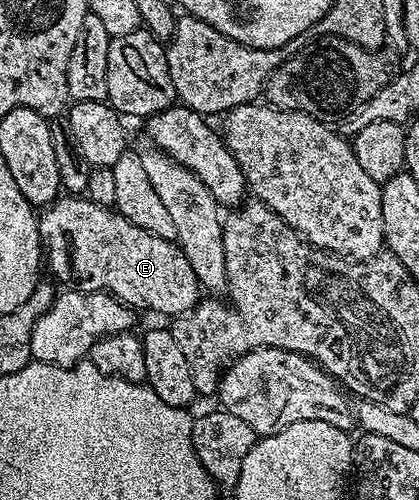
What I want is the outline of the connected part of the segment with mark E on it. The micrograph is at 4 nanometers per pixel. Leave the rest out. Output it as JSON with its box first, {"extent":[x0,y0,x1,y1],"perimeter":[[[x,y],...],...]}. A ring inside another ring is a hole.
{"extent":[38,197,202,317],"perimeter":[[[61,197],[48,204],[39,212],[38,222],[40,224],[40,246],[43,254],[46,256],[46,263],[52,266],[52,271],[58,278],[64,279],[68,275],[68,267],[72,267],[72,271],[76,274],[75,286],[82,291],[106,291],[110,295],[115,295],[122,303],[127,303],[133,309],[141,309],[140,307],[149,307],[152,311],[157,311],[160,315],[172,315],[171,317],[179,317],[187,315],[202,298],[202,288],[198,281],[198,277],[194,275],[194,270],[190,267],[190,262],[183,255],[183,251],[171,239],[163,239],[162,237],[154,237],[154,233],[146,233],[146,229],[138,229],[138,225],[134,225],[130,221],[126,221],[126,217],[122,217],[119,211],[111,207],[103,207],[98,205],[87,197]]]}

